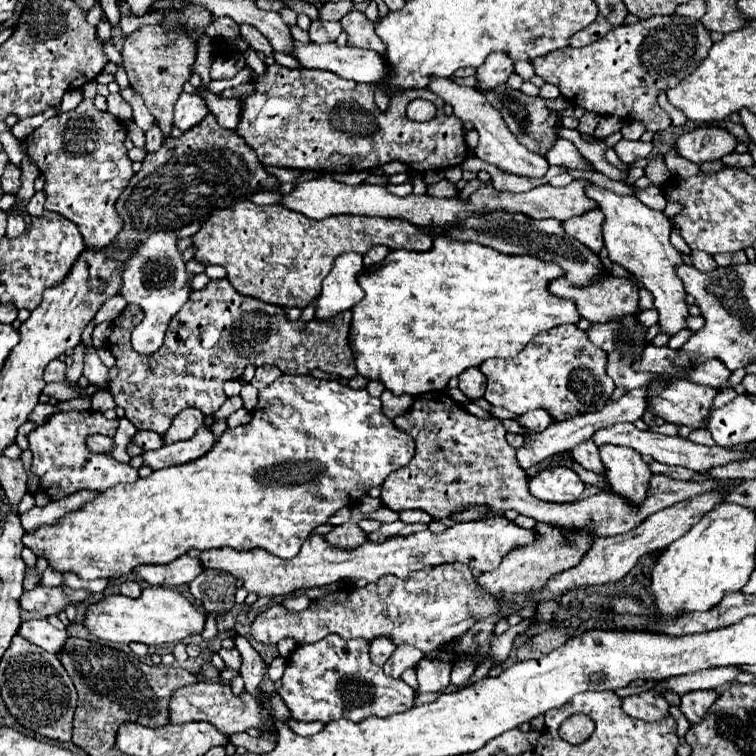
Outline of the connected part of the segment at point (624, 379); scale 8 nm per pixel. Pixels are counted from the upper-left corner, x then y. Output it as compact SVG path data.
M625 315L623 319L613 319L607 323L593 323L587 329L589 341L597 347L601 347L607 355L609 355L609 371L607 375L615 381L617 387L625 389L625 391L633 391L639 387L651 387L657 385L659 375L657 373L637 373L633 371L633 363L641 357L643 349L647 347L647 327L643 327L637 319L637 315Z

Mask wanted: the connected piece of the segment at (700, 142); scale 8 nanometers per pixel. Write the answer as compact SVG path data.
M699 127L689 133L683 133L677 139L677 153L687 161L697 165L707 161L719 161L721 157L735 151L737 137L721 127Z

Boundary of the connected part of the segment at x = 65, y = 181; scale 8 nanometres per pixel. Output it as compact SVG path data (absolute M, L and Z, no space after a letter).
M95 81L87 83L85 103L45 121L25 139L25 147L27 155L45 177L45 209L71 219L79 227L87 247L103 249L121 231L121 217L115 211L115 201L129 185L133 169L123 145L127 129L115 115L99 111L93 105L91 97L95 97L95 93Z

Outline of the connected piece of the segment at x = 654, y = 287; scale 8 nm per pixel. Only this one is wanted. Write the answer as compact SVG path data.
M589 185L585 191L587 197L597 201L599 209L605 215L603 239L609 251L609 259L631 271L639 279L639 283L653 293L655 309L659 311L661 331L675 335L677 331L685 329L685 317L689 313L683 283L675 275L675 265L681 263L681 253L669 241L671 219L661 211L649 209L637 197L621 197L597 185Z

